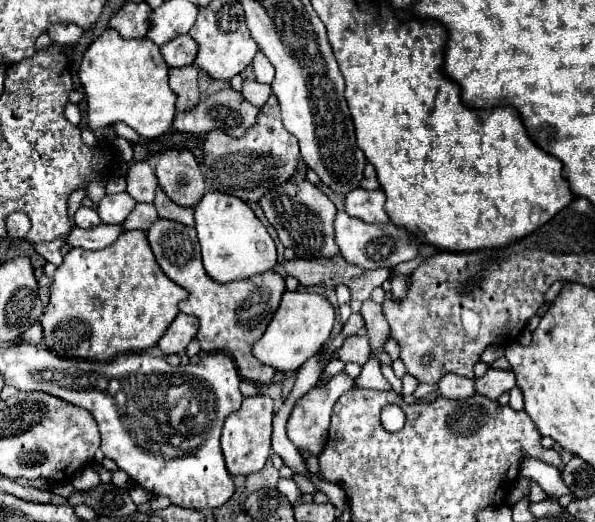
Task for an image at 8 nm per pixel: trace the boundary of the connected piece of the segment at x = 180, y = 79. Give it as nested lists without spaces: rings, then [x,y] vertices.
[[[195,65],[169,69],[169,85],[177,93],[176,107],[178,111],[185,111],[199,101],[197,67]]]

